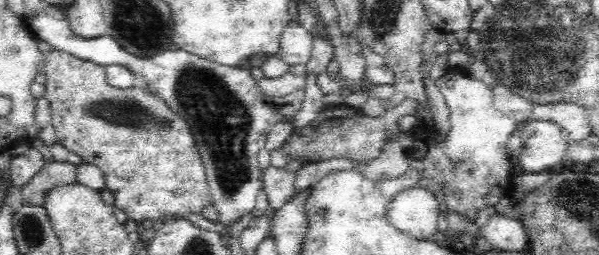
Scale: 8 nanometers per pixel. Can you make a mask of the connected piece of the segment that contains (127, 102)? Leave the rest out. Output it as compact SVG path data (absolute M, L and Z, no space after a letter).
M51 50L43 56L45 74L45 98L51 104L53 128L57 132L57 144L81 156L87 164L99 166L105 172L107 188L115 194L115 210L119 216L129 216L129 220L159 220L173 214L201 214L209 200L209 188L205 180L199 154L189 132L189 126L171 112L171 108L161 98L147 98L141 90L129 88L119 90L111 86L105 78L105 66L95 62L85 62L73 54L61 50Z

